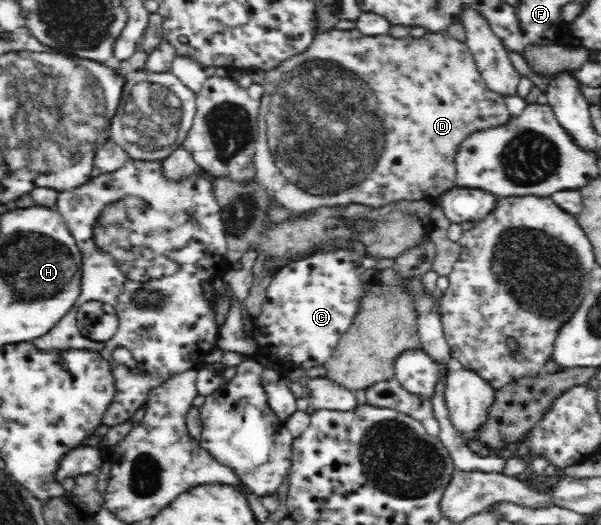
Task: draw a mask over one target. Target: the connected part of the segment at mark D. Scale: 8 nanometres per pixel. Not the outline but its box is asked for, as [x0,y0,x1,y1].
[254,28,512,228]

